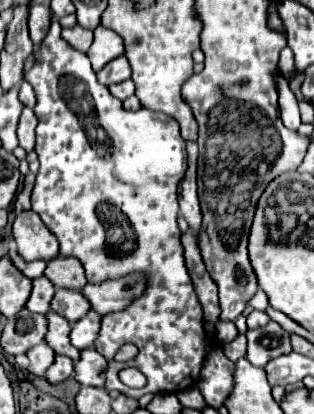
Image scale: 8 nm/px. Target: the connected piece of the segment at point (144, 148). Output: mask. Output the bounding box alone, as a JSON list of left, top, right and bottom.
[25,16,213,398]

